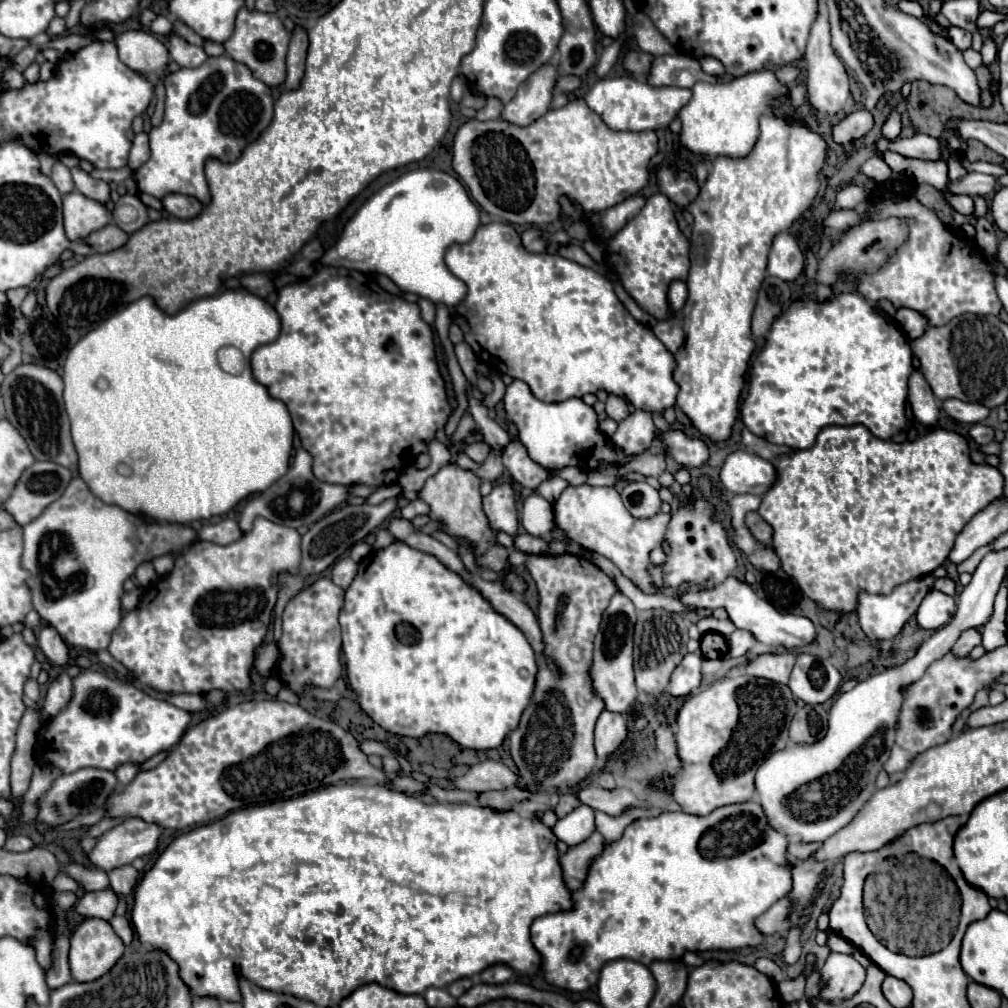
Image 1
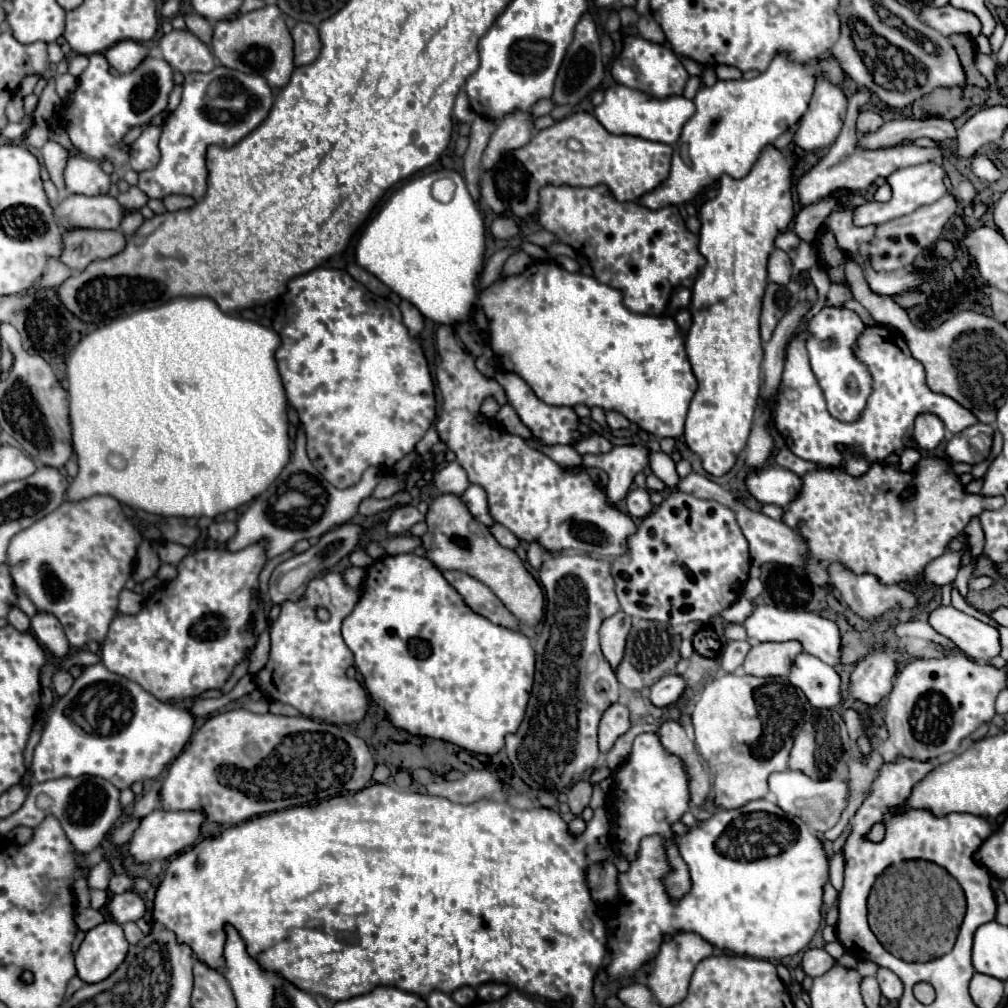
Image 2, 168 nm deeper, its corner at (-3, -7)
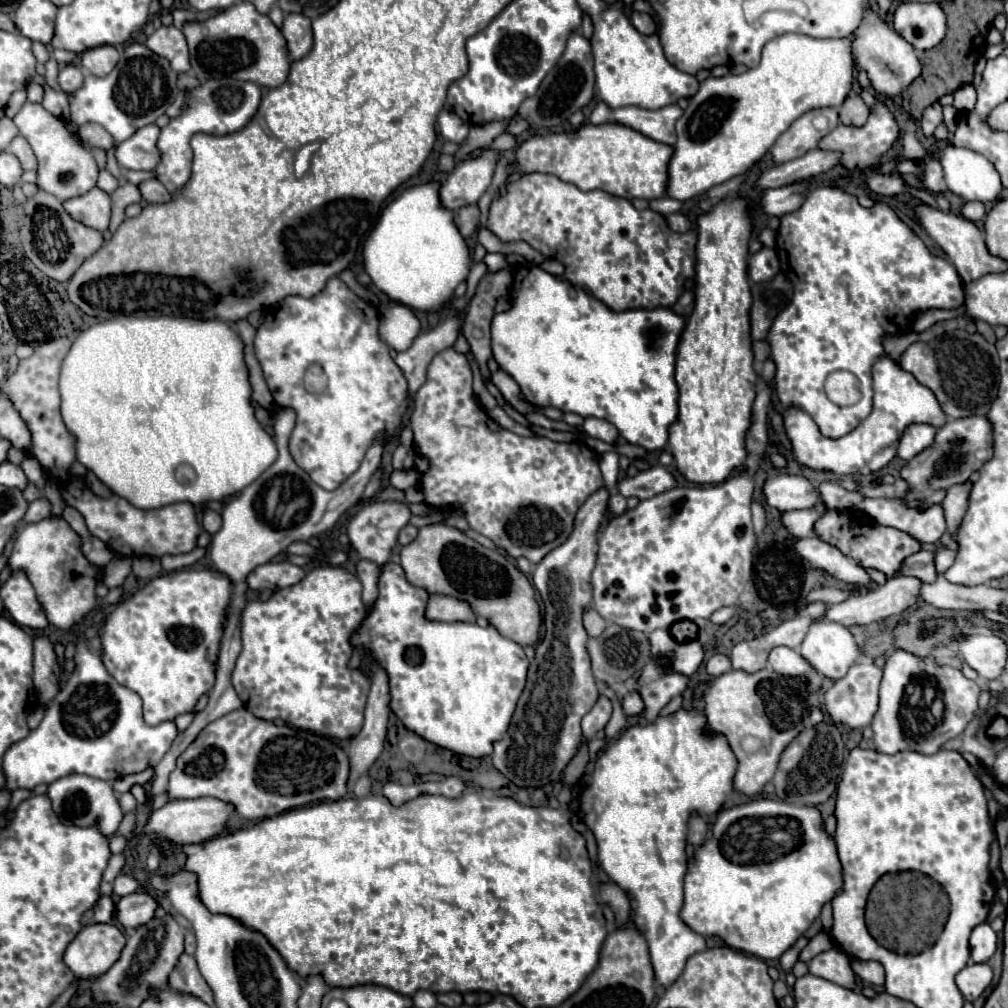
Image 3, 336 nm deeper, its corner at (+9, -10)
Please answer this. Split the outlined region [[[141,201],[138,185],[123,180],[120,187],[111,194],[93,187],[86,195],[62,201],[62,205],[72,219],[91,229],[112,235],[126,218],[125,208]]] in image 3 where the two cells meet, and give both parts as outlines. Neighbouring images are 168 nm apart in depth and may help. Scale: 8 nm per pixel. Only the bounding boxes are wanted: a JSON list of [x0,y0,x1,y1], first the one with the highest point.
[[107,180,142,235],[62,187,112,233]]

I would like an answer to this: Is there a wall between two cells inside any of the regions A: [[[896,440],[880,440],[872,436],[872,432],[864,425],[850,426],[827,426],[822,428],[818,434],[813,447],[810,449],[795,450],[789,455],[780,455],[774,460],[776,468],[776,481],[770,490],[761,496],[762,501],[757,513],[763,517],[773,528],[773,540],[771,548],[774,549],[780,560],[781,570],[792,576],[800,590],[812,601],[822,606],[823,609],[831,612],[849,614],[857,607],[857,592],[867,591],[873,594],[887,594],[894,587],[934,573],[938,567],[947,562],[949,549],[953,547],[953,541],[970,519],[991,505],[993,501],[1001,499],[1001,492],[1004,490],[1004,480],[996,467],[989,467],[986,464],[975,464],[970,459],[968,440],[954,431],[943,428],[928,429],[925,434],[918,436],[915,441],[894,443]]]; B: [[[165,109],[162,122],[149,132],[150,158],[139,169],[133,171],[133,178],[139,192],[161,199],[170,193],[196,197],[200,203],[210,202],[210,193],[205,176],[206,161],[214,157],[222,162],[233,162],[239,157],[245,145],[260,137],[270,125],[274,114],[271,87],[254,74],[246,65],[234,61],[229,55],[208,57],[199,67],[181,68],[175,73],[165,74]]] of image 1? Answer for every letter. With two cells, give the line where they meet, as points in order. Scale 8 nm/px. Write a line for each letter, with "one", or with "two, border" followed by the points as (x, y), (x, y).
A: one
B: one

